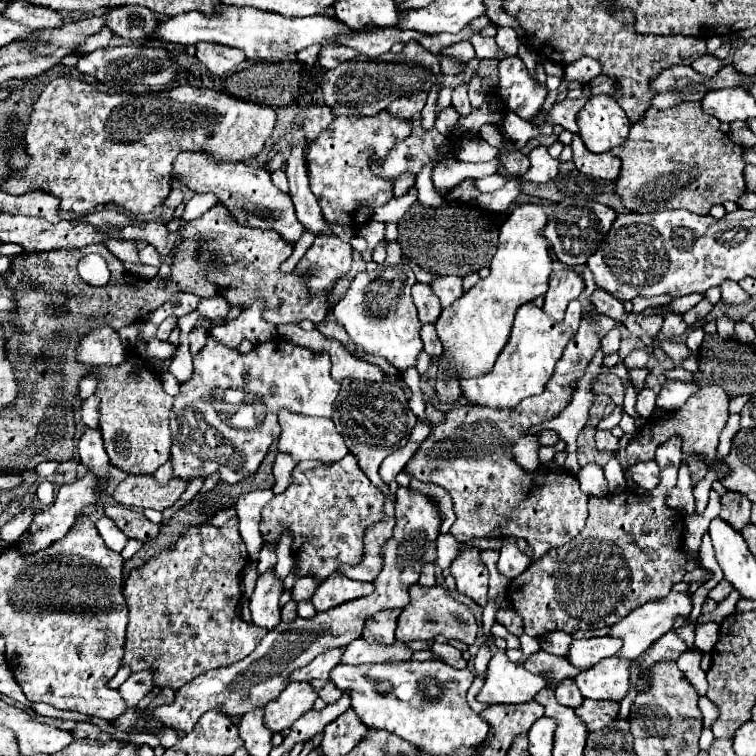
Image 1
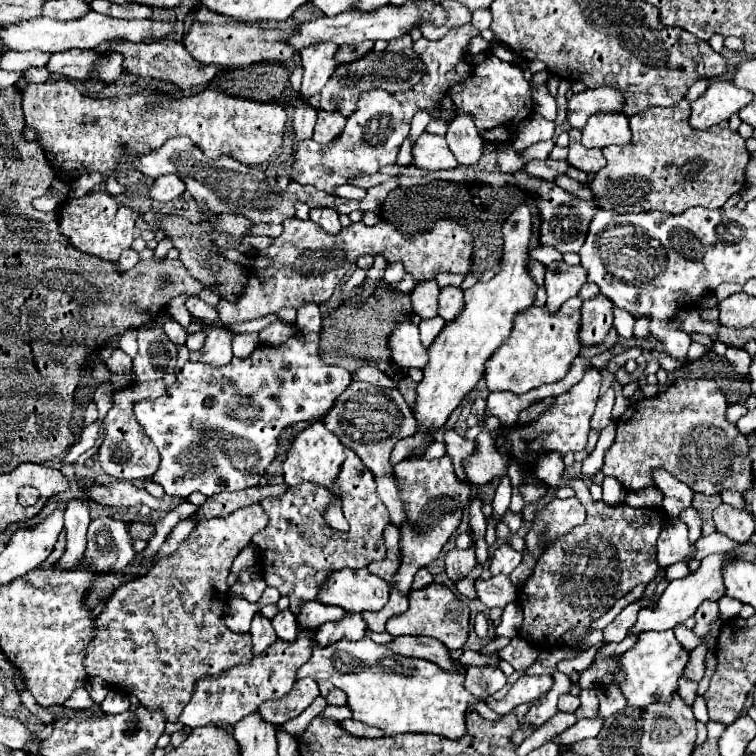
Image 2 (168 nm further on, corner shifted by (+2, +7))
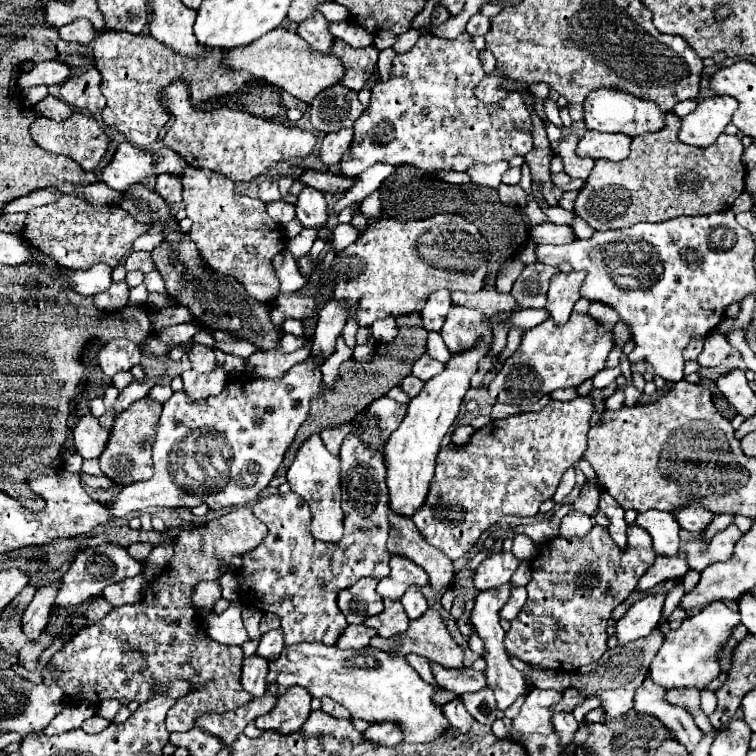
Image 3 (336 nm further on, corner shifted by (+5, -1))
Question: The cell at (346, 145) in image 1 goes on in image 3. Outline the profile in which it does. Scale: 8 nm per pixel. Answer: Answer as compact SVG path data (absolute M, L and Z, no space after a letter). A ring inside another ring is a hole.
M468 32L460 34L456 40L444 40L432 34L422 34L410 52L394 56L390 78L372 88L370 108L356 120L354 142L340 162L342 174L360 174L376 162L392 166L412 164L426 172L466 172L474 162L492 164L530 152L532 118L524 104L524 98L518 92L512 92L508 100L498 104L480 102L474 96L474 88L484 76L486 72L482 70L482 62Z

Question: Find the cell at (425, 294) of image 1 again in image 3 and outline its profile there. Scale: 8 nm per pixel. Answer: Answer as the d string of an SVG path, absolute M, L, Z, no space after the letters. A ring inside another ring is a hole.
M438 290L434 292L422 312L422 326L428 332L440 332L440 328L444 326L444 320L448 316L448 308L452 306L452 298L448 290Z

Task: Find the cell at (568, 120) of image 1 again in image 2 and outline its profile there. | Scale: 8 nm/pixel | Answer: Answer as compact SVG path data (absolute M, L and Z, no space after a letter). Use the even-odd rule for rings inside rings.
M607 86L573 94L567 100L567 122L571 128L581 130L593 112L597 114L603 110L623 110L623 94Z

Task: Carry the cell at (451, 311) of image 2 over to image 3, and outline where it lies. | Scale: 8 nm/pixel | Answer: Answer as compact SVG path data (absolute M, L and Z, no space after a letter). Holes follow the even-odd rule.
M452 306L440 334L452 354L476 348L476 344L480 344L482 340L492 346L492 330L488 320L484 320L482 312L472 308Z

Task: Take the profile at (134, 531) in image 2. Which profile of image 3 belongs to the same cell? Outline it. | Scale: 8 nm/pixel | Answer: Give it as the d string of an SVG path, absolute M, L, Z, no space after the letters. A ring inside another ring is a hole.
M132 544L130 548L128 548L128 554L132 556L132 558L136 558L136 560L140 560L140 562L144 562L144 558L148 558L148 554L152 552L152 544Z

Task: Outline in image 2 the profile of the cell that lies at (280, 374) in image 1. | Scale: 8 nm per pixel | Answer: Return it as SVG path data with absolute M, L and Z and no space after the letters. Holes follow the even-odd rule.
M305 334L303 340L299 340L299 338L289 338L289 340L283 342L281 346L263 346L263 344L261 344L249 358L233 358L231 364L225 364L223 368L211 368L209 364L193 362L193 360L191 360L191 362L187 362L187 364L181 368L181 372L177 374L177 382L175 382L171 388L167 388L167 392L165 392L161 398L157 398L157 400L143 400L143 402L135 404L135 416L137 416L139 424L143 424L145 432L149 434L149 438L157 444L157 448L159 448L159 452L161 452L161 466L159 466L159 470L153 474L153 480L159 482L159 484L165 488L165 494L177 496L177 498L187 498L191 492L203 492L205 496L213 496L213 494L219 494L219 492L223 492L223 490L235 492L235 490L245 490L245 488L249 488L249 486L255 486L255 484L259 484L261 476L265 474L267 466L271 464L271 460L273 460L275 454L277 454L277 436L279 436L279 432L281 432L285 426L291 426L291 424L295 424L295 422L301 422L301 420L317 420L317 418L321 418L323 414L327 414L329 408L331 408L331 404L333 404L333 400L335 400L349 384L351 384L351 374L349 374L345 368L329 366L329 364L323 360L323 356L319 354L319 334ZM219 432L241 432L241 434L239 434L239 436L235 436L235 434L233 434L233 436L231 436L231 434L221 436ZM195 448L201 448L201 450L203 450L203 454L207 456L207 462L211 462L213 468L205 468L205 464L191 464L191 462L189 462L189 458L187 458L185 454L191 452L191 450L195 450Z

